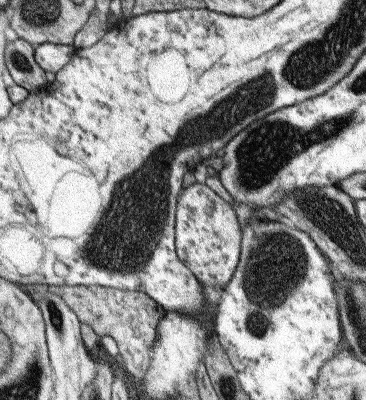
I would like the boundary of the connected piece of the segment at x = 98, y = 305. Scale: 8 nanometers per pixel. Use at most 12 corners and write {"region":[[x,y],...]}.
{"region":[[49,286],[144,378],[166,313],[142,291]]}

